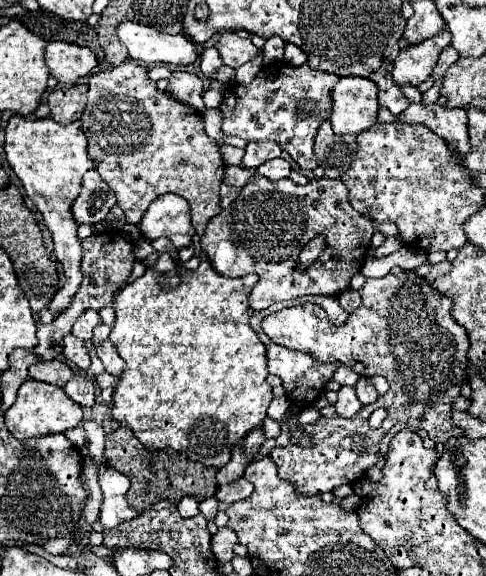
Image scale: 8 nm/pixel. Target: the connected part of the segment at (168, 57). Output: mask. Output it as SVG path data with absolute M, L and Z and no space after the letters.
M136 21L120 23L116 29L116 35L128 49L128 55L146 65L154 65L154 63L190 65L206 47L214 46L222 34L222 32L214 34L202 44L201 48L197 48L184 35L168 35L154 27L140 25Z

